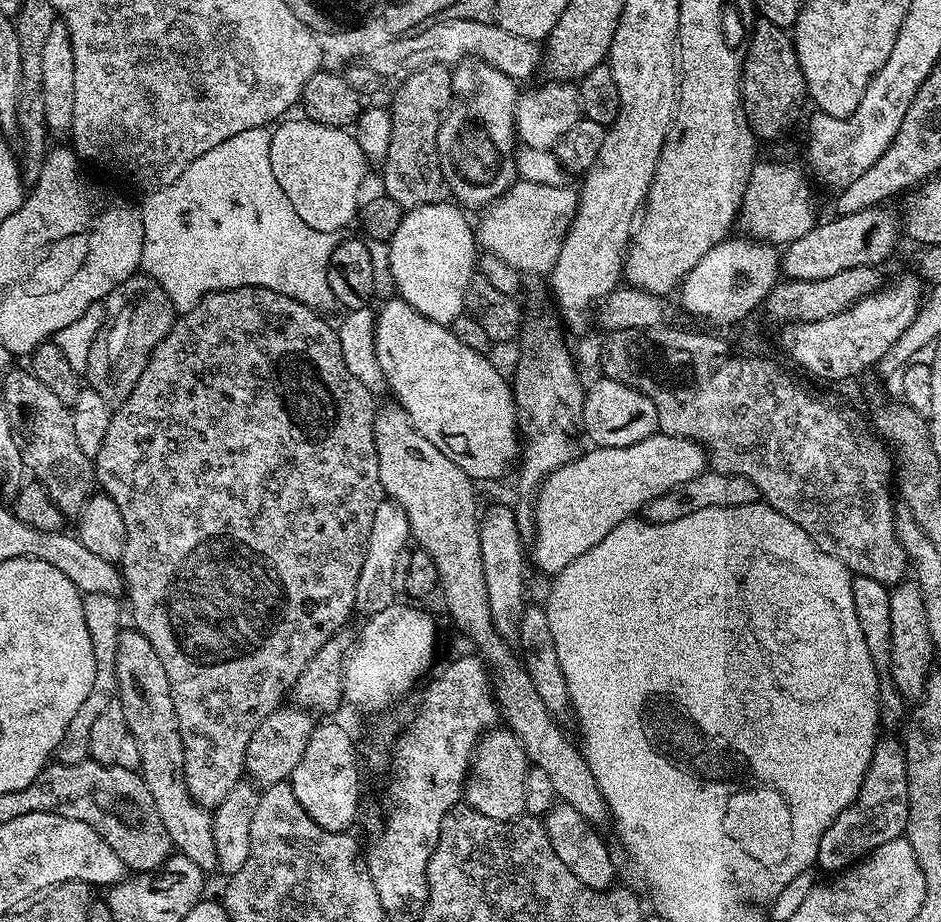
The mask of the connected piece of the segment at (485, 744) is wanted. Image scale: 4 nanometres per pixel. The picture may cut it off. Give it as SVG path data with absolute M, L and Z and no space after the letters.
M497 726L483 733L476 743L472 763L468 765L468 779L464 782L463 799L478 810L478 814L486 814L486 818L515 820L525 815L524 792L529 769L528 756L520 739L507 727Z

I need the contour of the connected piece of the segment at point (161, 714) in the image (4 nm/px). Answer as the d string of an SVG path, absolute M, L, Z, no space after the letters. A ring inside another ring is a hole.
M135 630L120 632L116 647L116 690L122 710L126 714L128 728L132 732L132 743L136 745L138 768L153 796L157 818L166 826L172 847L177 853L198 866L206 874L217 871L214 850L212 812L198 806L190 798L190 790L184 777L184 747L178 730L178 718L174 714L174 698L162 658L154 654L154 646Z

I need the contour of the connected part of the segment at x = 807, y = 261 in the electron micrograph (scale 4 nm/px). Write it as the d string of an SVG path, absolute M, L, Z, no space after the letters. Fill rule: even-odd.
M877 206L858 210L857 213L837 215L825 224L817 223L802 238L787 245L780 256L783 275L789 280L817 280L830 278L854 266L880 266L896 248L898 216L887 212L887 207Z

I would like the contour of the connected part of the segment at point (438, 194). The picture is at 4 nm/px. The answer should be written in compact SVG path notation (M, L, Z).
M428 62L417 72L409 71L403 77L396 97L390 103L392 133L384 168L383 195L394 198L401 208L417 208L423 204L438 204L445 199L446 185L436 144L442 140L440 122L452 107L452 68L447 64Z

